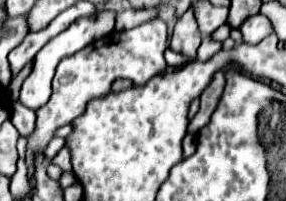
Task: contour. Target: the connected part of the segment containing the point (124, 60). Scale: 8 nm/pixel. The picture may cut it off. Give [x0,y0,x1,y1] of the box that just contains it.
[27,19,169,177]

